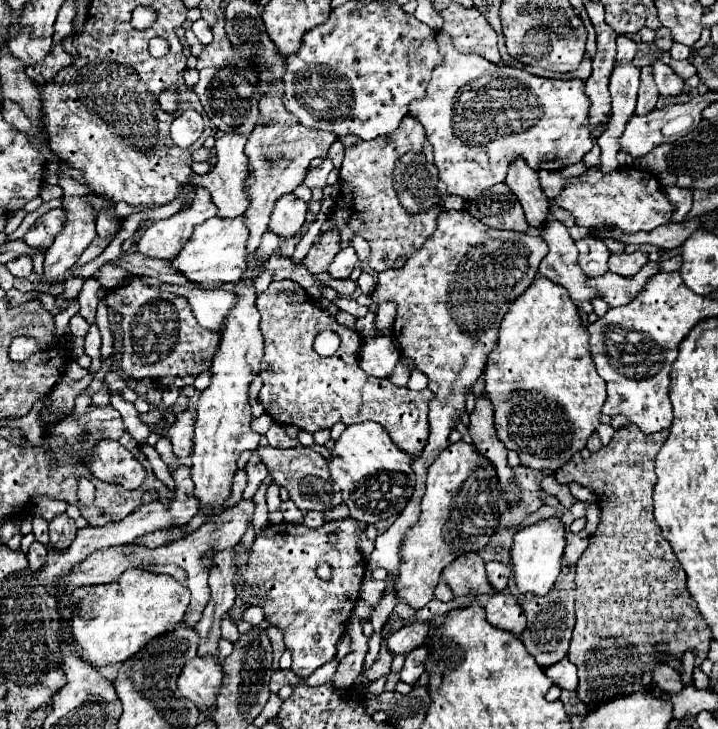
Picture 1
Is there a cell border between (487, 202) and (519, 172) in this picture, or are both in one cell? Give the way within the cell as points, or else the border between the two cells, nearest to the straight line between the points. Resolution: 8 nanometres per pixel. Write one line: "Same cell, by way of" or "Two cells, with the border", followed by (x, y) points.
Two cells, with the border (505, 182), (522, 204), (526, 221), (532, 228), (532, 231)

